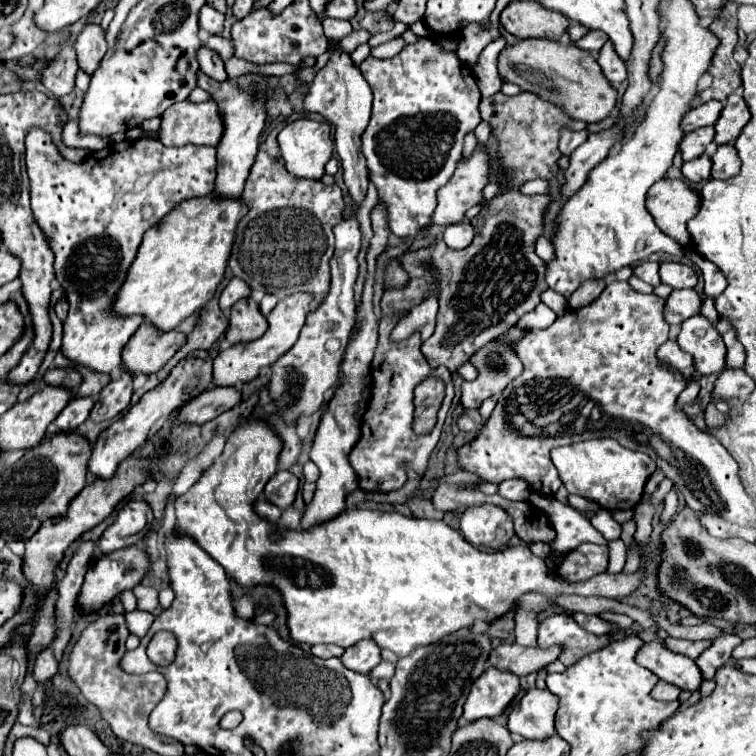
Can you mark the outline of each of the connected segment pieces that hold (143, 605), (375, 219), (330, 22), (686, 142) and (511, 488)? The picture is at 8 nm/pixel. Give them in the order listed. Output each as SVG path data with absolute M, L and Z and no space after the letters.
M138 584L136 588L134 588L134 594L136 594L136 598L138 598L138 608L140 610L146 610L146 612L150 612L150 614L154 614L154 616L158 616L164 608L160 606L160 602L158 602L158 592L152 588L152 586L144 586L144 584Z
M382 200L376 202L376 206L370 212L370 220L372 220L372 230L374 236L370 238L368 250L366 250L366 264L368 264L368 274L366 274L366 282L362 288L362 300L356 308L356 324L350 332L350 340L348 346L344 350L342 362L340 362L340 376L338 376L338 384L334 388L334 396L332 400L326 404L326 410L322 414L320 426L316 430L316 438L312 442L310 448L310 460L320 468L320 478L316 482L316 494L314 500L310 504L306 504L306 512L302 518L302 528L310 528L314 524L320 524L324 520L330 520L334 516L338 516L346 504L344 498L354 492L358 488L354 470L348 462L348 454L354 448L354 444L358 442L360 436L360 420L358 420L358 412L360 412L360 404L364 402L364 390L366 390L366 376L370 374L370 362L374 358L374 348L376 348L376 340L378 340L378 318L374 314L374 306L372 306L372 286L374 286L374 272L376 272L376 258L386 250L388 246L388 236L390 236L390 228L388 228L388 210L384 208L386 204Z
M326 17L322 22L324 34L329 44L339 42L352 32L352 26L347 20L338 20Z
M704 126L698 128L696 132L690 132L684 136L684 140L680 142L680 152L684 160L694 160L698 156L704 154L706 146L714 140L714 126Z
M506 480L500 482L500 496L510 498L510 500L528 500L528 482L526 480Z

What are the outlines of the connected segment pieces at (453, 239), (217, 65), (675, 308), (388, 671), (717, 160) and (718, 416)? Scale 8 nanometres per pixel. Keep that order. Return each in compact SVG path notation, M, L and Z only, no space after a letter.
M464 220L464 222L458 222L458 224L452 224L452 226L446 226L444 230L444 242L452 248L452 250L462 250L466 246L472 244L474 240L474 226L470 224L470 220Z
M200 48L198 60L200 60L200 70L202 70L206 76L214 78L216 82L228 80L228 74L226 74L226 70L224 70L224 64L222 64L222 60L216 56L216 52L212 52L210 48Z
M674 290L664 306L664 318L668 324L682 324L684 320L700 312L702 300L696 290Z
M382 660L382 662L372 670L372 676L374 676L374 678L390 678L390 676L394 674L394 670L396 670L396 666L394 666L392 662Z
M722 144L712 156L712 178L732 178L740 172L740 158L732 144Z
M708 404L708 408L706 408L706 424L708 424L708 428L718 428L724 422L726 422L726 414L718 412L712 404Z

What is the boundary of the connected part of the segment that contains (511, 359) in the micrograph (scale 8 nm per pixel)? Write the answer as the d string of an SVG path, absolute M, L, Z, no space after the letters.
M504 340L488 342L470 358L470 362L478 370L478 378L462 382L464 410L478 410L486 398L498 400L502 390L522 372L520 358Z

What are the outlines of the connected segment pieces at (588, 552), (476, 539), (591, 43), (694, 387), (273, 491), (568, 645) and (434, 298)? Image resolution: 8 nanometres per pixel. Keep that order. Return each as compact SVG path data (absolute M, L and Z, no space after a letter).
M580 544L576 550L566 552L560 562L554 566L554 574L568 582L590 580L596 574L602 574L608 566L608 546L598 544Z
M494 504L470 506L462 512L460 532L470 544L498 550L514 536L512 516Z
M590 30L586 36L582 36L582 38L576 42L576 46L582 48L582 50L588 50L588 52L598 52L598 50L604 46L606 40L608 40L608 36L606 36L604 32L600 32L600 30Z
M690 378L690 382L688 382L686 390L678 396L678 402L682 402L682 408L684 408L686 404L692 404L696 398L698 398L698 382Z
M280 470L268 480L264 488L264 498L276 504L278 508L288 508L292 506L296 492L298 492L298 478L288 470Z
M554 614L540 622L538 628L538 646L546 648L552 644L562 644L564 652L560 654L560 662L572 666L580 656L604 648L608 644L608 636L594 636L580 628L572 616Z
M432 292L428 298L424 298L418 306L414 306L408 312L408 316L394 330L392 340L404 340L414 330L420 330L422 338L428 340L434 332L434 326L436 326L436 312L438 312L438 292Z

